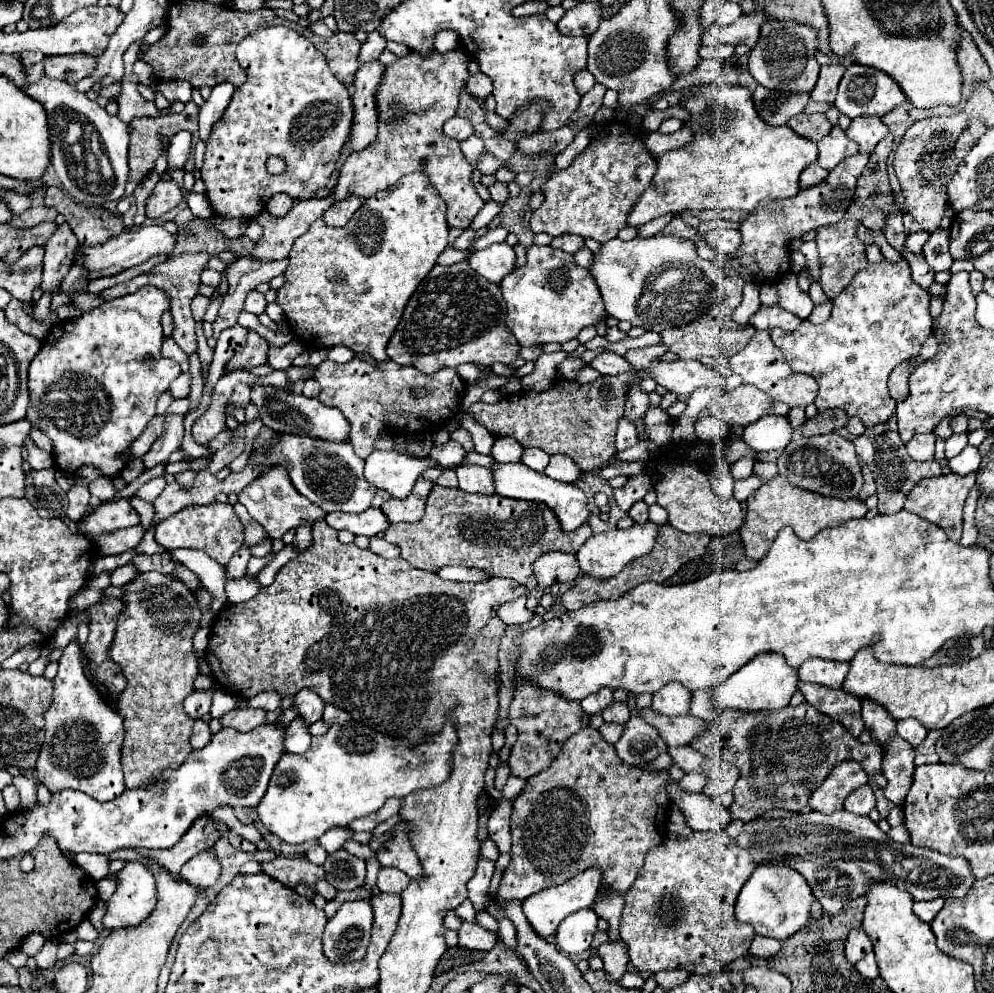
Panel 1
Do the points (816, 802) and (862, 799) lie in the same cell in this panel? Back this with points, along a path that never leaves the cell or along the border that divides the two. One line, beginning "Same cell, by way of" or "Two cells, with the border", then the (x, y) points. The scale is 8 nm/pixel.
Two cells, with the border (843, 810), (844, 801), (846, 800), (846, 797), (848, 797), (848, 795), (852, 791), (854, 791), (854, 789), (857, 789), (860, 785), (868, 784)

